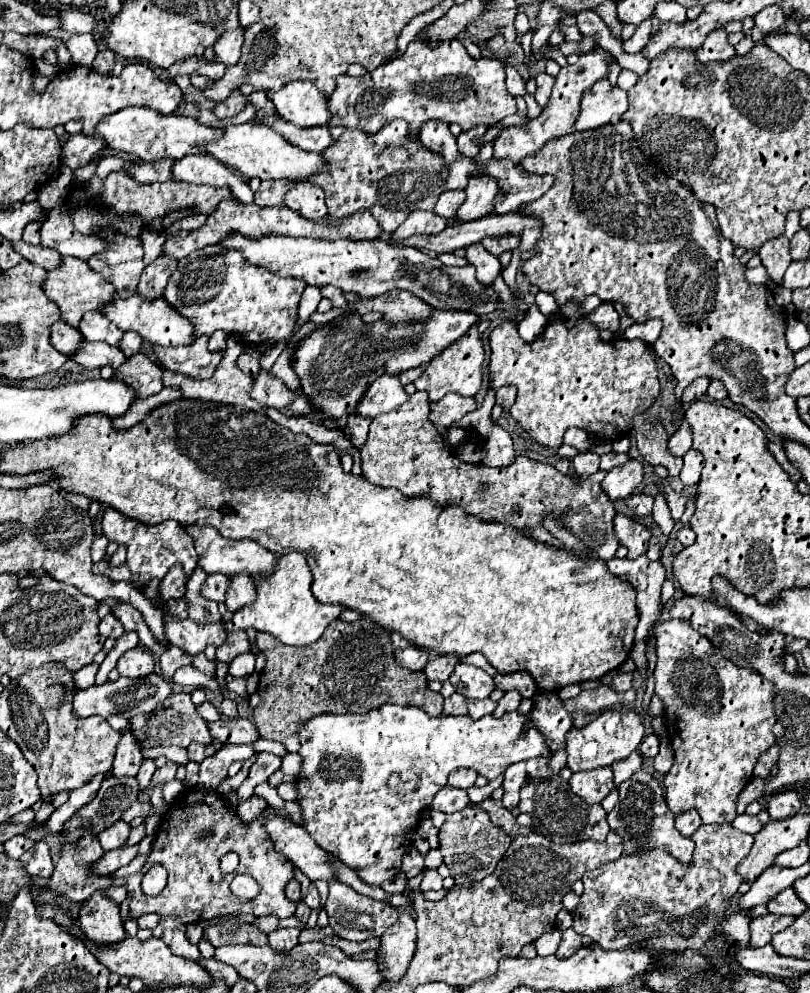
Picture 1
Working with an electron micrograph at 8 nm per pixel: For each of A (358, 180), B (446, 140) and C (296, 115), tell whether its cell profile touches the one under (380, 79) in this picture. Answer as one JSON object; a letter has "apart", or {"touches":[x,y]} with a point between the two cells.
{"A":{"touches":[384,124]},"B":{"touches":[428,121]},"C":{"touches":[328,110]}}

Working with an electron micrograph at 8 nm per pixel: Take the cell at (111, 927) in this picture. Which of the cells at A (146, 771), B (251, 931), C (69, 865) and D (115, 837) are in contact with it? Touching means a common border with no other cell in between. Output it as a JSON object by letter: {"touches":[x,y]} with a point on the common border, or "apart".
{"A":"apart","B":"apart","C":{"touches":[91,894]},"D":"apart"}

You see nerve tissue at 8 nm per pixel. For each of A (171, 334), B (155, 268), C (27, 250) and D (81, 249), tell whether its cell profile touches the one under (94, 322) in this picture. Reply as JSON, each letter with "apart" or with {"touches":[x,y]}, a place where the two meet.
{"A":{"touches":[112,321]},"B":"apart","C":"apart","D":"apart"}

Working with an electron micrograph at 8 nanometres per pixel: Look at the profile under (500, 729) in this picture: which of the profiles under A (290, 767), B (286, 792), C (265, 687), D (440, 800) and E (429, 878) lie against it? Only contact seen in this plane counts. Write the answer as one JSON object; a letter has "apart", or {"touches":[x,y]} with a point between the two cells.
{"A":{"touches":[300,766]},"B":{"touches":[296,791]},"C":{"touches":[362,713]},"D":{"touches":[435,794]},"E":"apart"}

